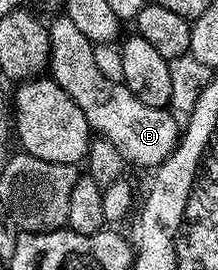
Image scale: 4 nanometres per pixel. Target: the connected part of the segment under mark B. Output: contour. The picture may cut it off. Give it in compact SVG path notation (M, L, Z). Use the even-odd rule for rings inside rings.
M58 16L54 23L49 23L48 29L50 31L49 77L53 78L56 84L60 84L60 88L64 88L64 92L68 92L68 96L80 108L80 112L84 112L91 131L116 145L116 150L124 156L129 165L136 164L146 168L151 167L151 169L161 166L178 145L180 122L178 126L177 120L179 121L179 119L169 109L148 108L148 104L140 104L140 100L136 100L136 96L132 96L132 92L126 87L125 82L108 80L108 76L104 76L104 72L100 72L99 66L96 65L95 43L90 42L88 36L84 36L84 32L80 32L80 28L76 28L76 24L72 24L72 20Z

